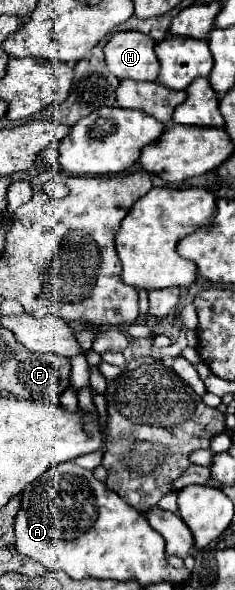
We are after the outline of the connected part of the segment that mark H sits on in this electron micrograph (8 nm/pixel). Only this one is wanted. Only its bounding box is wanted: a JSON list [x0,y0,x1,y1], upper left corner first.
[105,32,159,81]

